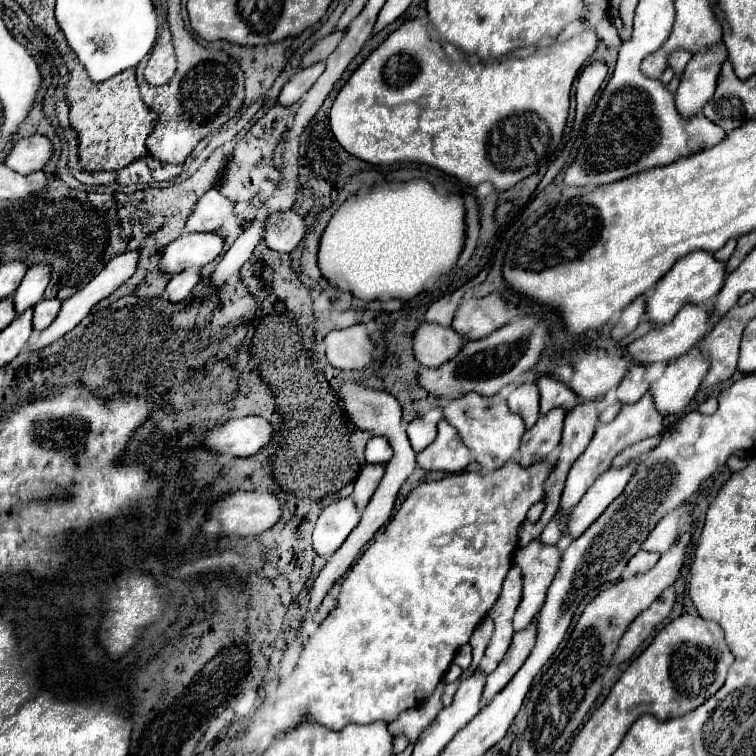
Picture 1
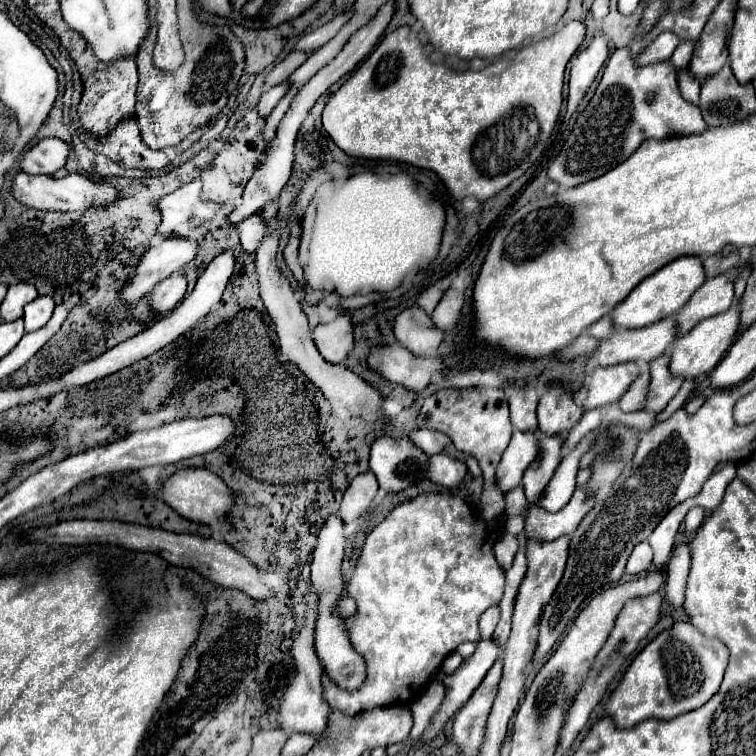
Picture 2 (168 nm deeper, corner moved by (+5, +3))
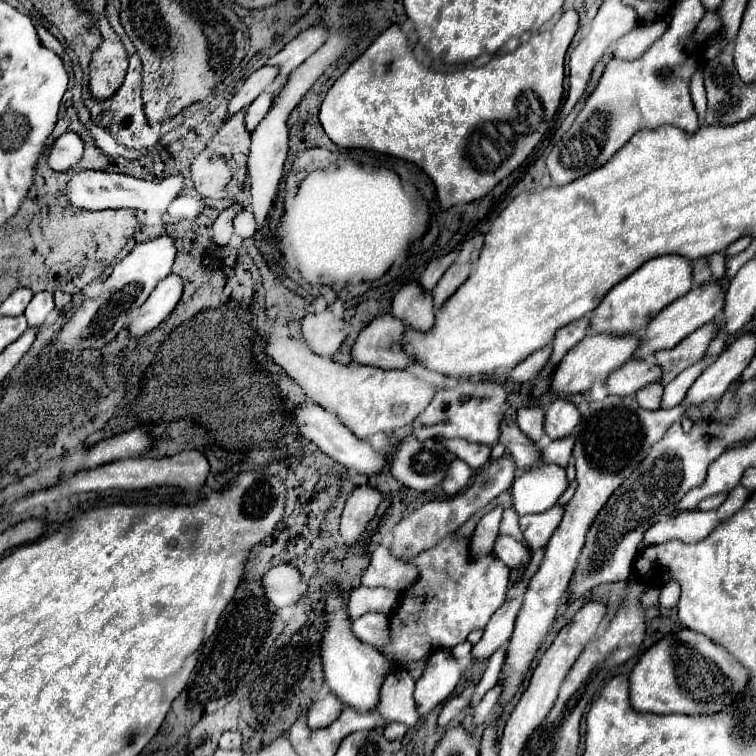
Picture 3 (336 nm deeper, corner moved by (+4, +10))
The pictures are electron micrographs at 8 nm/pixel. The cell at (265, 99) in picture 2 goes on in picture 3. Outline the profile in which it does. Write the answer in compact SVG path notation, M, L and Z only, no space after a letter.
M262 92L250 106L248 106L248 110L246 110L246 128L252 132L260 122L262 122L262 118L268 114L268 110L270 110L270 106L272 106L272 98L274 98L274 94L272 92Z

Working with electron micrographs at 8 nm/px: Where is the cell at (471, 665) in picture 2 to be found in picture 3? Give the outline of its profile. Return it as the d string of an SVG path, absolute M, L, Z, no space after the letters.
M520 598L506 600L490 618L490 622L484 628L484 636L478 644L472 648L472 660L488 660L498 648L502 648L514 630L514 620L520 610Z

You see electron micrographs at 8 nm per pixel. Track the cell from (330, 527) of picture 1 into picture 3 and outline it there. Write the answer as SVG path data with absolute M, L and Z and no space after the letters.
M334 586L324 600L324 620L326 620L326 628L322 634L320 656L322 656L324 680L330 688L330 692L334 696L338 696L338 700L342 700L342 704L346 704L358 712L374 710L376 702L378 702L378 690L388 672L388 660L376 648L372 648L370 644L366 644L354 636L352 620L350 620L348 608L346 608L346 600L342 598L340 586Z

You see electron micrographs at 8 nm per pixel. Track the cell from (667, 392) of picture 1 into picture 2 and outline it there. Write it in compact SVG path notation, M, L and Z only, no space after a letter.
M735 299L733 305L727 311L723 311L715 317L709 317L707 321L701 321L699 325L693 327L691 333L677 339L675 347L673 347L673 355L671 355L671 371L675 375L681 375L683 379L701 377L701 375L709 373L721 361L721 357L725 355L725 351L729 349L733 339L737 337L737 333L739 333L739 313L741 313L741 301Z

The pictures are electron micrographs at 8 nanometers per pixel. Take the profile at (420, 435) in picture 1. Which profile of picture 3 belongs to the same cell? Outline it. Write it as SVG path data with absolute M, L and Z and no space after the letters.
M438 438L438 444L442 444L448 452L454 452L456 458L464 460L474 470L482 468L490 458L490 446L484 446L484 444L472 444L472 442L458 440L458 438L456 440Z

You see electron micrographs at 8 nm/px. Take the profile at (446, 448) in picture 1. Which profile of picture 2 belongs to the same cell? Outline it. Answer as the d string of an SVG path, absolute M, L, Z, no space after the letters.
M431 455L429 457L429 481L445 487L449 491L455 491L461 481L467 475L467 467L457 461L457 459L449 459L447 455Z

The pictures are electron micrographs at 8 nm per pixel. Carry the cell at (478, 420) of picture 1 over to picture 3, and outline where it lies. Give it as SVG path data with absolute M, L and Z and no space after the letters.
M466 380L466 382L460 382L456 386L442 388L440 392L436 392L432 402L422 410L422 414L418 414L414 418L414 436L418 440L428 440L428 438L434 438L434 436L464 438L468 442L478 442L478 444L494 446L498 442L498 438L500 438L500 424L504 420L506 398L508 398L508 392L506 392L504 384L498 384L498 382L478 382L478 384L472 384L470 380Z

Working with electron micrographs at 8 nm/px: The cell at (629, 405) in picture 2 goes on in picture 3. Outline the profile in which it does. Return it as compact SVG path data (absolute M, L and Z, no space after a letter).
M660 382L648 384L646 388L640 388L640 390L636 392L636 400L638 400L638 404L640 404L642 408L646 408L646 410L656 410L656 408L660 406L662 390L664 390L664 386L662 386Z

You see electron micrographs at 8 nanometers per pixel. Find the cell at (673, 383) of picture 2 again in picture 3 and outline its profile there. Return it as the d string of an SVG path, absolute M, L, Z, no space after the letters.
M708 322L702 328L698 328L696 332L692 332L688 338L684 338L678 346L670 348L670 350L660 350L658 354L654 354L658 366L662 368L662 384L666 386L670 380L674 380L682 370L686 370L688 366L696 364L698 360L702 360L708 344L714 338L714 324Z

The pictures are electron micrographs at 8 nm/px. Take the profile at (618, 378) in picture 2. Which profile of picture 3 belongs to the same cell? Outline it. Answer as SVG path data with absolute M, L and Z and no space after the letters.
M628 360L618 368L614 374L610 374L604 382L608 394L616 396L630 396L644 388L646 384L652 384L660 380L660 368L652 360Z

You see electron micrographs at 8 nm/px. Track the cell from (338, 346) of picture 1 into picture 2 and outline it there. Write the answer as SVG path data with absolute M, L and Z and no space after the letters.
M339 315L333 323L317 325L313 329L313 341L323 355L325 361L337 363L339 361L339 337L353 337L353 325L349 315Z

